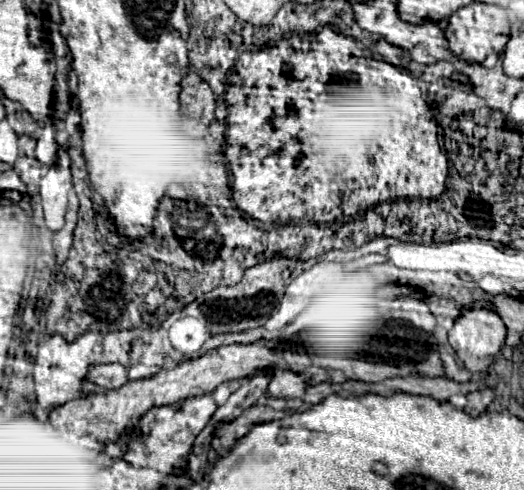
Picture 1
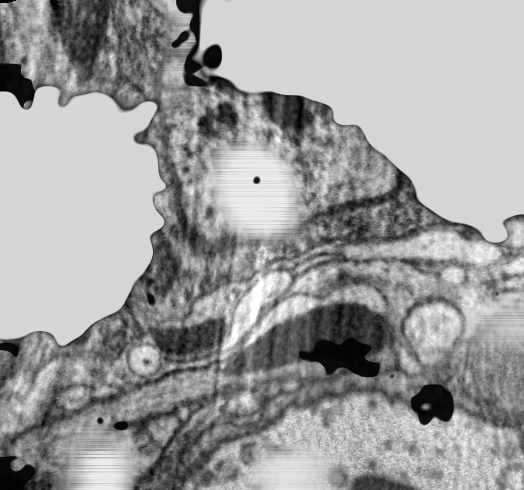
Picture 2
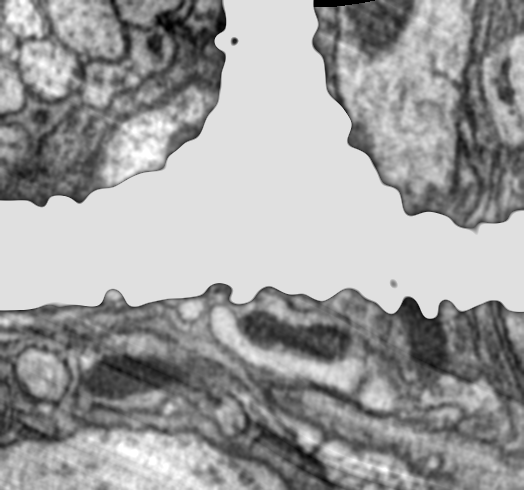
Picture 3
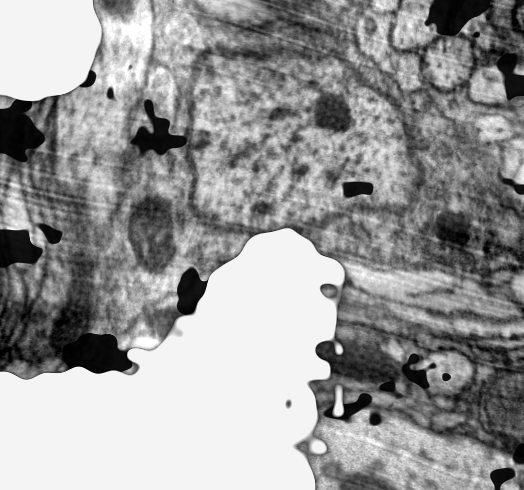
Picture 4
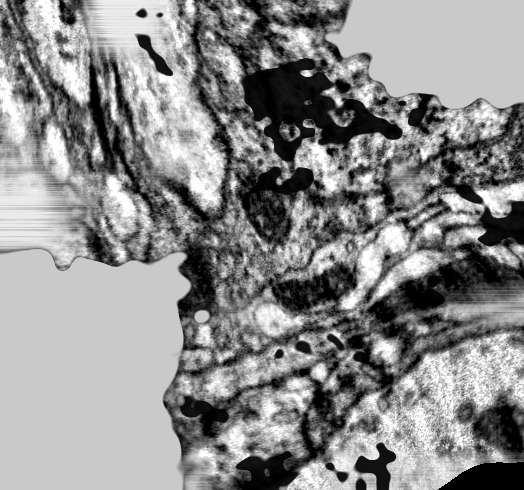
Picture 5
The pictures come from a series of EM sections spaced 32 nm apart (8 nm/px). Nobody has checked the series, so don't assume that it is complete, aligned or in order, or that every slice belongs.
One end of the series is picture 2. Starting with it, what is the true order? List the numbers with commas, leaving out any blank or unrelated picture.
2, 1, 5, 4, 3

